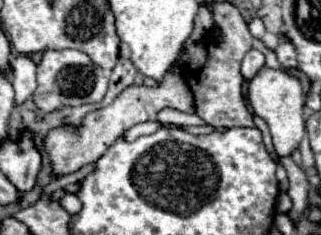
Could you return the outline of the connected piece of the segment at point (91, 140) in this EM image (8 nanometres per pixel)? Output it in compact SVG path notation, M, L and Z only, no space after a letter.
M175 71L167 73L159 81L157 87L131 85L131 87L123 89L123 93L111 105L97 109L97 111L91 111L83 119L81 127L77 127L77 129L67 129L67 127L51 129L47 135L45 147L47 147L47 153L53 161L53 173L67 175L67 173L73 173L79 167L91 163L91 161L97 161L97 157L101 157L101 153L105 153L105 149L109 149L109 145L113 145L119 137L123 137L123 133L129 127L155 119L155 115L165 107L171 107L171 109L177 109L183 113L195 113L193 93L191 93L187 81L183 79L183 75L179 75Z

